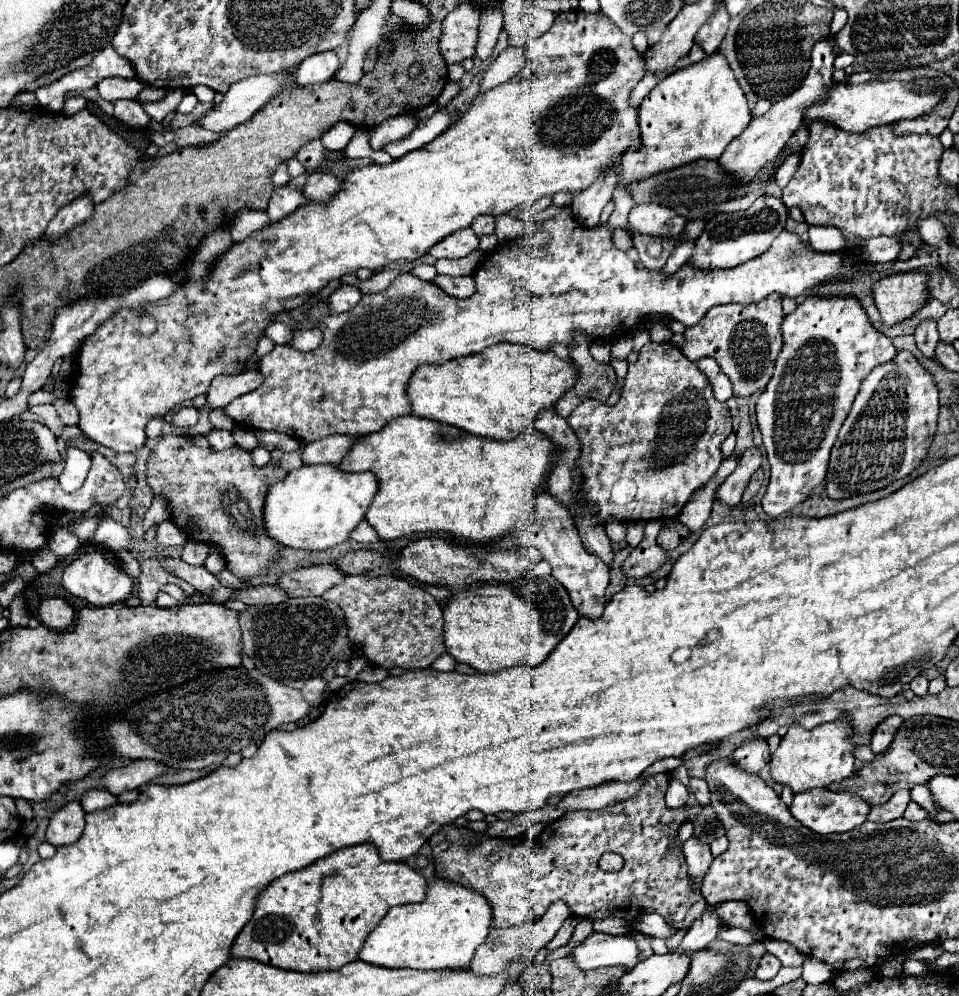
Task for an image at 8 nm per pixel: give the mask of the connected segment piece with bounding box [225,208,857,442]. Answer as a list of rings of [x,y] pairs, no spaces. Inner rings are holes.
[[[565,208],[565,212],[559,212],[557,216],[553,216],[551,220],[545,220],[545,222],[539,222],[537,228],[533,230],[533,226],[527,226],[527,232],[513,240],[513,242],[505,242],[501,246],[497,246],[491,256],[487,256],[483,260],[483,264],[478,268],[477,274],[474,274],[475,282],[477,282],[477,292],[471,296],[471,298],[465,298],[465,300],[459,300],[459,298],[451,298],[447,296],[445,292],[441,292],[441,288],[437,288],[435,284],[431,282],[423,282],[411,274],[403,274],[399,278],[395,278],[391,282],[391,286],[379,294],[365,294],[361,298],[361,302],[349,310],[349,312],[343,312],[343,314],[331,314],[329,312],[329,306],[327,302],[321,302],[317,306],[313,306],[309,310],[309,316],[315,320],[315,318],[321,318],[321,330],[325,334],[323,342],[311,350],[311,352],[299,352],[291,346],[275,346],[273,352],[269,352],[267,356],[261,358],[261,366],[259,366],[259,372],[263,374],[263,384],[245,394],[245,396],[239,396],[237,400],[233,400],[227,408],[225,408],[225,416],[231,418],[235,424],[243,424],[243,426],[251,426],[255,430],[273,430],[273,432],[283,432],[283,434],[289,434],[289,436],[295,436],[299,440],[305,440],[305,442],[311,442],[311,440],[321,440],[325,436],[331,436],[331,434],[343,434],[343,436],[367,436],[371,432],[377,432],[381,430],[391,418],[395,416],[403,416],[403,414],[409,414],[411,412],[411,402],[409,402],[409,396],[407,396],[407,384],[411,380],[411,376],[415,374],[415,370],[423,364],[441,364],[441,362],[449,362],[453,358],[463,358],[463,356],[469,356],[469,354],[479,354],[483,352],[487,346],[493,346],[493,344],[499,344],[499,342],[511,342],[511,344],[525,344],[525,346],[531,346],[531,348],[537,348],[537,350],[549,350],[551,344],[555,342],[563,342],[563,344],[571,344],[571,338],[573,338],[573,332],[575,330],[583,330],[589,338],[603,338],[603,340],[611,340],[619,334],[623,334],[623,328],[629,332],[637,326],[639,318],[645,316],[645,314],[669,314],[671,318],[683,322],[685,326],[693,326],[697,324],[705,312],[713,306],[719,306],[719,304],[729,304],[729,302],[741,302],[741,304],[751,304],[751,302],[759,302],[763,298],[767,298],[769,294],[779,294],[779,296],[791,296],[791,298],[803,298],[807,294],[811,294],[815,290],[815,286],[819,286],[823,280],[831,280],[831,278],[847,278],[851,274],[855,274],[855,258],[851,254],[823,254],[823,252],[813,252],[807,244],[803,244],[799,240],[797,234],[791,234],[791,232],[781,232],[779,238],[771,244],[771,248],[763,254],[763,256],[757,256],[737,268],[731,268],[731,270],[695,270],[691,266],[683,266],[679,268],[673,276],[663,276],[661,272],[655,274],[655,272],[647,272],[645,268],[639,268],[631,262],[631,258],[615,248],[613,244],[613,228],[609,228],[607,224],[599,224],[597,228],[585,228],[581,224],[577,224],[577,218],[573,216],[573,212],[569,212],[569,208]],[[497,262],[497,270],[491,270],[489,264]]]

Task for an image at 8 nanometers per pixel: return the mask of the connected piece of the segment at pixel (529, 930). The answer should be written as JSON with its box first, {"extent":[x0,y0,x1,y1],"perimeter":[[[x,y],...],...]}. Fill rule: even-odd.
{"extent":[469,902,569,974],"perimeter":[[[555,902],[549,906],[549,910],[545,912],[543,918],[539,918],[533,924],[523,924],[523,926],[513,926],[513,928],[493,928],[487,936],[487,940],[475,950],[475,956],[471,960],[469,970],[477,972],[477,974],[501,974],[509,964],[513,964],[515,960],[525,960],[527,964],[533,962],[533,958],[537,956],[537,952],[541,948],[545,948],[549,944],[549,940],[553,940],[553,936],[557,934],[557,930],[561,928],[561,924],[569,918],[569,908],[565,902]]]}

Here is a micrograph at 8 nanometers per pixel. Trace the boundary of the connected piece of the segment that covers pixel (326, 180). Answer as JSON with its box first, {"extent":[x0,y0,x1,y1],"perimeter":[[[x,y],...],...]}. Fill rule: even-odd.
{"extent":[303,174,339,202],"perimeter":[[[311,174],[307,178],[307,184],[303,188],[307,200],[317,200],[317,202],[327,202],[339,188],[339,178],[333,174]]]}

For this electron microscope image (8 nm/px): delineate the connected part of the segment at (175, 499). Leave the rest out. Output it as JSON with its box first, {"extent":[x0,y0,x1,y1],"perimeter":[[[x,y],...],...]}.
{"extent":[147,436,283,578],"perimeter":[[[163,436],[157,442],[157,446],[151,450],[151,456],[147,460],[149,486],[153,488],[155,496],[163,494],[167,498],[169,508],[171,508],[171,520],[175,522],[175,526],[179,530],[183,530],[185,536],[189,534],[189,538],[201,540],[205,544],[209,544],[209,542],[217,544],[227,560],[227,568],[241,578],[251,578],[261,572],[267,572],[269,564],[277,558],[277,554],[281,550],[281,546],[267,536],[265,526],[263,526],[265,492],[267,492],[269,484],[279,480],[279,470],[283,470],[283,468],[279,464],[271,464],[271,462],[263,468],[253,466],[249,452],[241,450],[239,446],[215,452],[215,450],[211,450],[205,436],[197,436],[193,440],[193,444],[181,436]]]}

